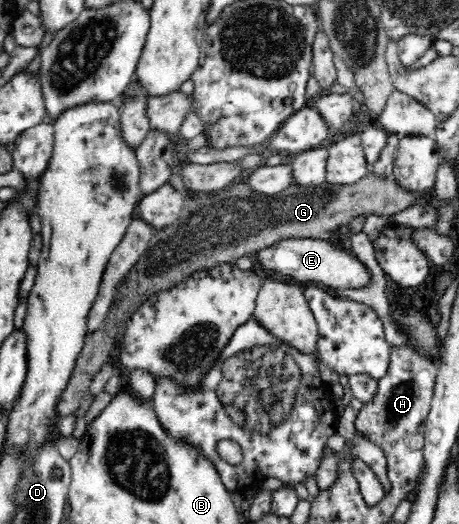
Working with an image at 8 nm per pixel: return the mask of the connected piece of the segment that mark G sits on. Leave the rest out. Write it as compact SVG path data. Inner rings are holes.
M178 170L172 173L168 184L183 195L180 218L173 225L156 231L156 235L152 236L147 253L127 275L125 283L118 291L117 300L114 301L113 307L110 308L109 316L106 317L102 328L85 338L83 348L76 358L74 369L70 374L70 379L67 381L67 386L56 398L53 407L56 416L68 417L68 415L74 415L80 407L80 401L84 397L84 393L89 390L94 376L100 371L102 364L111 357L112 351L117 347L117 344L124 339L127 325L133 319L134 312L156 292L170 289L178 282L184 281L186 276L198 270L211 268L217 264L236 263L239 258L260 252L266 247L275 245L277 241L290 238L325 240L326 237L323 237L323 234L335 231L341 226L349 225L350 221L358 216L366 217L374 214L376 216L390 217L408 209L408 207L426 201L422 198L421 193L405 189L395 177L382 176L382 174L376 172L369 173L361 181L350 185L330 184L326 180L318 186L293 184L274 195L257 193L249 183L243 181L224 186L222 189L214 191L214 193L193 193L190 189L186 189Z

